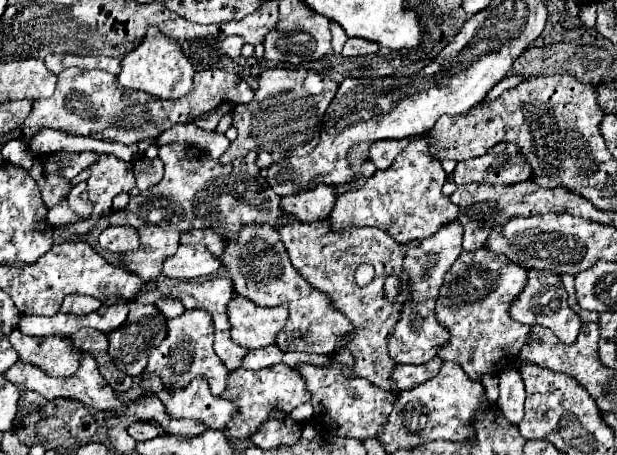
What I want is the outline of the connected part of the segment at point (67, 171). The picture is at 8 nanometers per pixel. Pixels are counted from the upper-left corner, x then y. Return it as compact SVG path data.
M64 152L62 158L60 158L62 176L66 176L68 180L72 180L86 166L90 166L92 162L96 162L96 156L98 156L96 152Z

